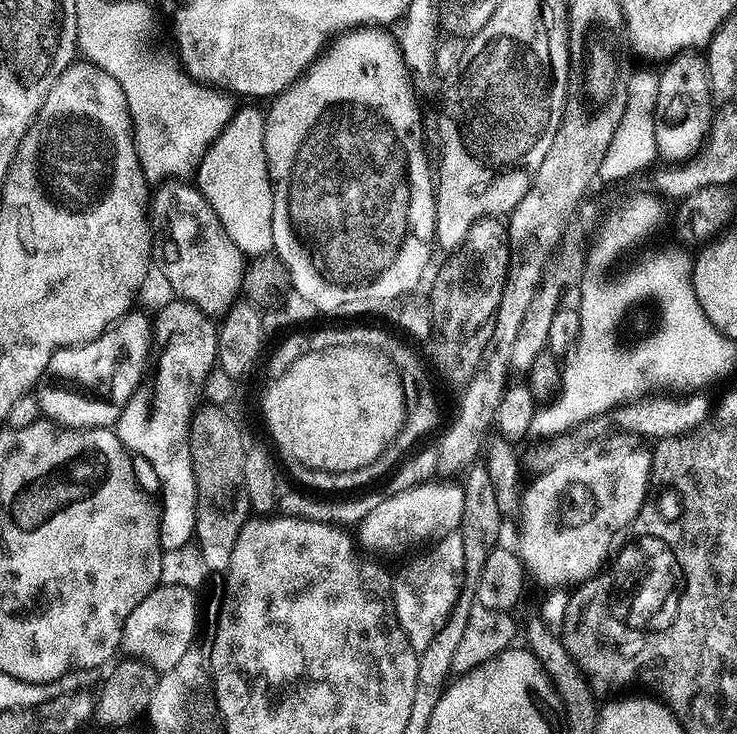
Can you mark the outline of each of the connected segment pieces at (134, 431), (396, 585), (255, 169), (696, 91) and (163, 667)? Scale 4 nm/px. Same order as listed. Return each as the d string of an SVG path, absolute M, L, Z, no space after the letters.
M172 298L154 316L154 367L141 380L114 425L125 448L141 453L157 474L160 547L165 552L193 543L196 534L198 490L194 482L194 462L190 458L190 430L192 415L202 396L201 388L212 368L217 367L217 327L217 321L198 306Z
M447 532L432 546L429 552L406 561L394 572L390 589L392 611L395 612L400 629L403 630L410 646L418 654L425 652L434 642L434 636L442 630L450 610L454 610L454 602L458 602L460 587L464 584L466 555L462 532Z
M239 107L201 156L194 176L196 187L218 214L227 236L240 252L252 258L273 249L273 190L265 158L264 118L262 110Z
M692 50L677 52L663 68L656 107L656 150L665 161L674 162L692 155L704 143L712 124L714 101L708 84L708 61L703 55Z
M160 584L150 594L146 594L146 598L142 598L138 606L134 606L130 618L126 618L122 641L123 651L129 657L155 665L159 673L169 672L174 666L189 659L191 652L188 651L191 650L192 643L196 640L196 631L200 628L200 604L196 601L196 596L197 593L193 589L177 584Z

